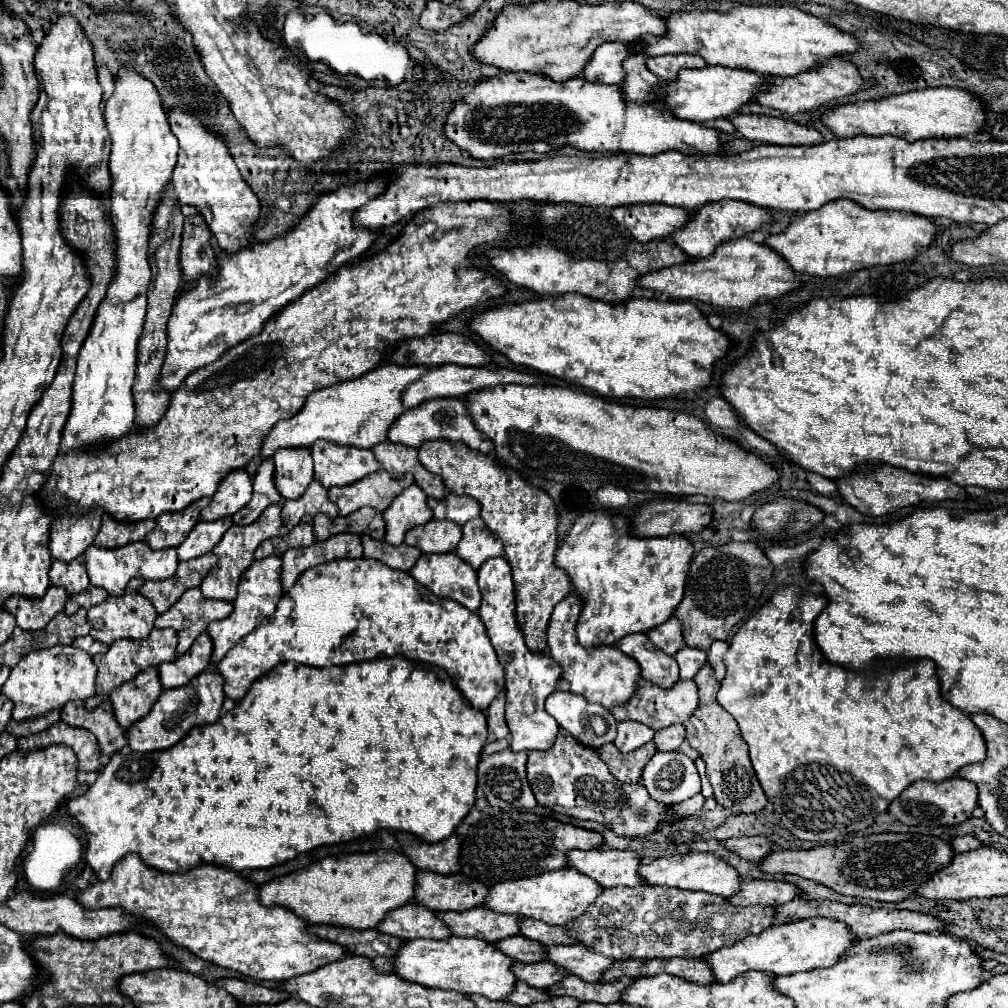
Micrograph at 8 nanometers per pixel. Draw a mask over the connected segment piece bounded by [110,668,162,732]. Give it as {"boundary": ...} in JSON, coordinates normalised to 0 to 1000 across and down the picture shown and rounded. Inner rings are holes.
{"boundary":[[[155,663],[143,665],[143,669],[137,669],[131,677],[125,677],[119,681],[119,685],[113,685],[109,688],[109,696],[113,700],[113,710],[119,722],[125,726],[133,716],[143,712],[159,687],[161,679],[157,675]]]}

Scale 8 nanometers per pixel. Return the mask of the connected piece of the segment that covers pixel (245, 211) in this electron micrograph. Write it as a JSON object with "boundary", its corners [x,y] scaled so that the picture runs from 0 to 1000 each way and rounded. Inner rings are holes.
{"boundary":[[[171,109],[167,113],[167,121],[171,127],[171,133],[179,141],[177,151],[177,163],[171,173],[171,185],[177,192],[175,202],[192,204],[212,230],[216,244],[226,250],[234,250],[248,242],[248,224],[256,216],[256,196],[250,190],[250,187],[242,181],[240,173],[236,171],[226,147],[194,121],[194,117],[187,117],[181,109]]]}

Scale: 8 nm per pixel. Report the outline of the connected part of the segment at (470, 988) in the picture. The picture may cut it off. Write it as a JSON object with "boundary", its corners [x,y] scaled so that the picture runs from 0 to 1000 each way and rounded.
{"boundary":[[[446,929],[444,933],[407,933],[393,948],[393,964],[405,974],[437,982],[454,982],[460,986],[478,986],[488,992],[500,992],[508,986],[514,974],[508,958],[510,952],[486,935],[454,929]]]}

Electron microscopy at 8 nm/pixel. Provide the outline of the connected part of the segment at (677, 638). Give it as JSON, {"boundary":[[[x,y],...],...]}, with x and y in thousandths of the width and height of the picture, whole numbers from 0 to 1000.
{"boundary":[[[667,611],[659,621],[651,621],[651,625],[647,625],[647,629],[643,629],[643,633],[647,635],[647,639],[669,651],[675,643],[679,643],[679,635],[677,635],[677,625],[675,625],[675,617],[671,617],[671,613]]]}

